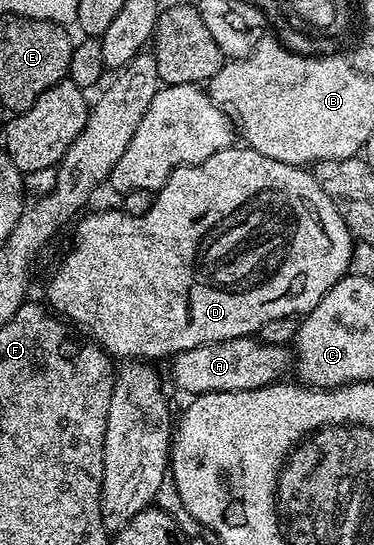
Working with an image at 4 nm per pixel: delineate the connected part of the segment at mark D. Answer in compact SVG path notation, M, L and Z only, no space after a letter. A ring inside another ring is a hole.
M234 144L225 150L215 152L215 156L207 156L207 160L194 166L181 166L175 172L171 172L169 179L156 191L151 208L145 215L129 215L123 209L116 208L83 217L76 219L73 243L70 244L65 259L54 268L53 275L49 278L49 283L45 286L44 301L52 313L74 327L77 325L82 330L82 335L92 339L113 360L169 360L174 354L187 348L256 335L263 328L263 324L267 324L267 320L304 316L315 308L315 304L319 304L321 297L340 278L350 273L349 261L355 245L349 226L337 211L333 198L327 196L327 192L323 192L323 188L308 169L271 160L271 156L263 156L241 144Z

